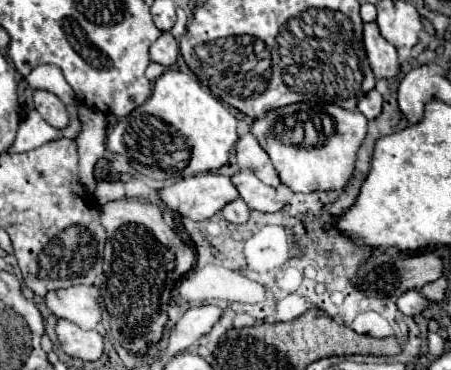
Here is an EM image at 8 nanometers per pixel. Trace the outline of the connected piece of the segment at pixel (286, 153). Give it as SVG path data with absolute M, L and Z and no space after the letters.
M299 102L279 110L267 112L265 118L255 120L251 126L253 136L259 140L261 148L269 154L281 182L289 186L293 192L315 192L315 190L341 190L349 178L353 176L357 150L361 148L367 134L367 118L359 110L343 110L335 104L311 104Z

